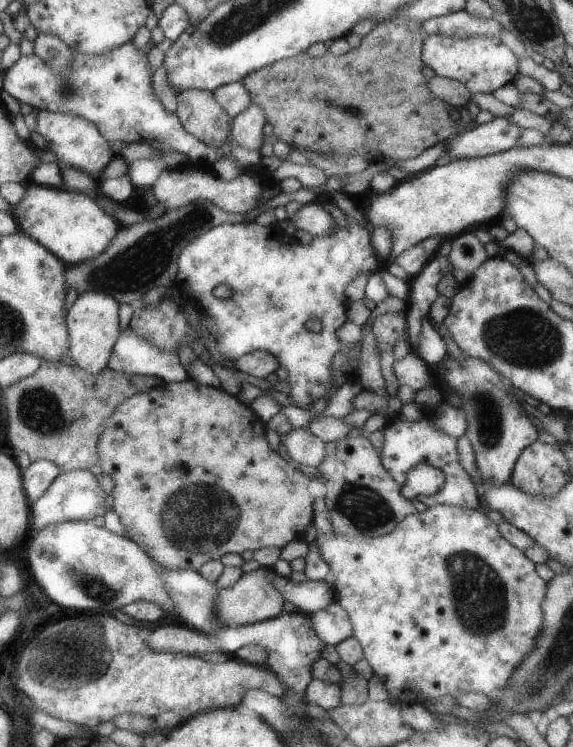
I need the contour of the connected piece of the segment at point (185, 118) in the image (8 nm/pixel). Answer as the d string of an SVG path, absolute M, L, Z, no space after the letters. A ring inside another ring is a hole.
M181 90L176 92L175 100L174 113L185 132L216 149L229 139L232 119L219 106L212 91Z

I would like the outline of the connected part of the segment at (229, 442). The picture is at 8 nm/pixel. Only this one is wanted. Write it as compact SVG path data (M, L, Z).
M186 378L178 383L165 383L151 387L148 391L132 394L121 401L106 422L105 430L97 441L98 461L103 474L110 476L114 482L111 508L123 525L125 536L129 537L139 548L155 559L164 569L198 571L208 560L220 559L225 553L241 554L243 550L257 550L261 547L275 547L279 550L293 539L302 539L307 525L312 524L313 499L307 491L310 478L295 470L295 462L286 462L278 453L272 452L265 436L265 424L249 405L244 405L236 396L225 393L220 388L213 388Z

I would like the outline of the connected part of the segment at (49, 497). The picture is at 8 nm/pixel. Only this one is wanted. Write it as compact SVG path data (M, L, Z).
M75 469L64 473L59 473L48 489L37 499L30 503L30 524L29 532L48 524L60 523L63 521L89 521L95 516L104 516L105 498L107 495L103 488L97 483L96 476L89 469Z

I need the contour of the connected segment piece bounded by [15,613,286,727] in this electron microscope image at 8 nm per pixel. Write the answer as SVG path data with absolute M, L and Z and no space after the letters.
M108 613L77 614L41 625L21 649L15 668L18 686L37 709L80 727L97 727L101 722L125 713L155 718L162 712L171 711L186 720L209 709L237 705L245 689L261 689L279 698L286 693L280 680L265 667L234 657L222 663L210 663L183 653L156 653L144 643L143 634L135 625L123 624Z

